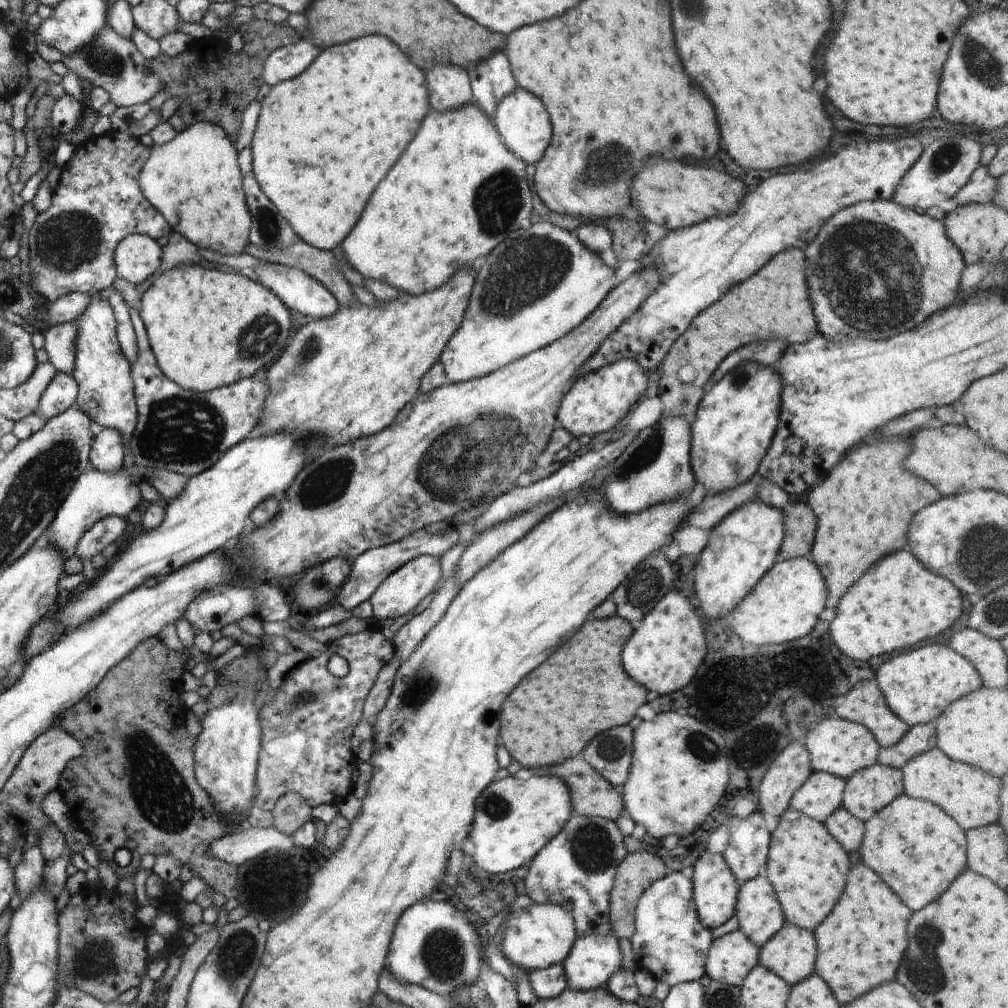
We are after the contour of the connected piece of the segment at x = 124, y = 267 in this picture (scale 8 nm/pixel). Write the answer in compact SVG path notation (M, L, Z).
M145 234L128 235L128 240L120 244L120 252L115 252L115 267L118 276L130 284L142 284L157 273L162 264L162 247L151 236Z

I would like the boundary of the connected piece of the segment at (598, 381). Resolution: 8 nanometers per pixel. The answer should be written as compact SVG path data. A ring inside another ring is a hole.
M624 358L624 360L618 360L618 362L602 366L600 370L588 372L588 374L572 383L572 386L558 403L556 426L562 426L572 438L578 438L579 436L584 436L584 434L602 434L602 432L608 432L630 412L630 408L638 400L642 399L642 396L647 392L647 388L647 373L640 368L640 364L634 358Z

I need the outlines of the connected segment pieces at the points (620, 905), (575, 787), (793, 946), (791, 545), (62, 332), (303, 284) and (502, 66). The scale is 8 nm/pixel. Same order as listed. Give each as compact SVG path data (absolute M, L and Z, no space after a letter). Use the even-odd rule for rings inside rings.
M649 851L626 853L626 858L616 868L616 876L610 893L610 920L612 933L617 938L631 939L635 934L636 905L642 893L653 883L671 873L664 861Z
M582 756L564 760L556 766L545 768L544 772L562 778L568 784L574 812L586 816L602 817L612 822L616 822L624 813L624 800L622 800L620 789L615 788L603 776L600 776L586 760L582 760Z
M785 922L759 949L759 964L794 986L815 973L817 942L813 931Z
M789 502L783 510L785 535L779 559L810 558L817 531L817 516L803 503Z
M76 320L50 325L45 333L44 347L49 363L57 372L71 374L75 367L78 324Z
M270 263L256 266L254 272L258 276L258 281L278 296L278 300L290 310L298 310L300 314L312 316L314 320L330 318L340 310L339 302L327 288L324 288L318 280L304 274L304 272L300 272L297 268L288 267L287 265L281 266L280 263Z
M504 51L496 52L488 60L480 60L465 68L470 78L475 104L486 114L493 117L498 102L516 92L518 84L512 74Z

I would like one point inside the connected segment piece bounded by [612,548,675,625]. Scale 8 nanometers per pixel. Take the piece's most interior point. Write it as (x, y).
(638, 594)

